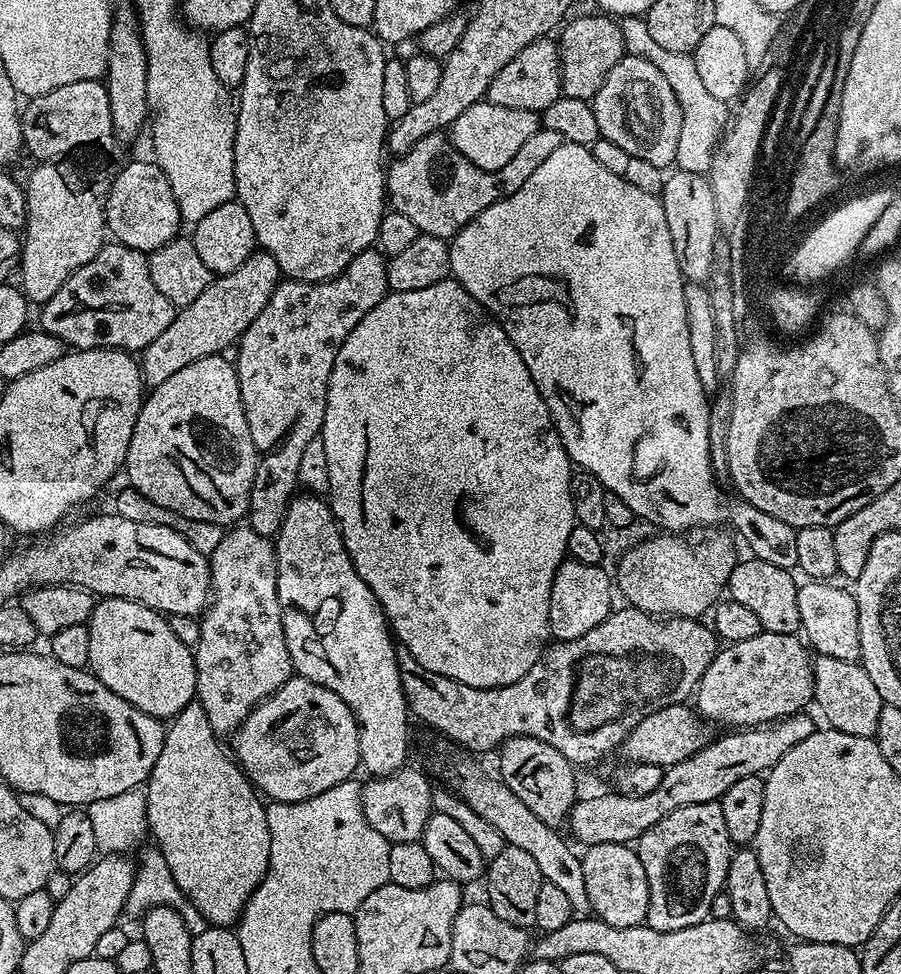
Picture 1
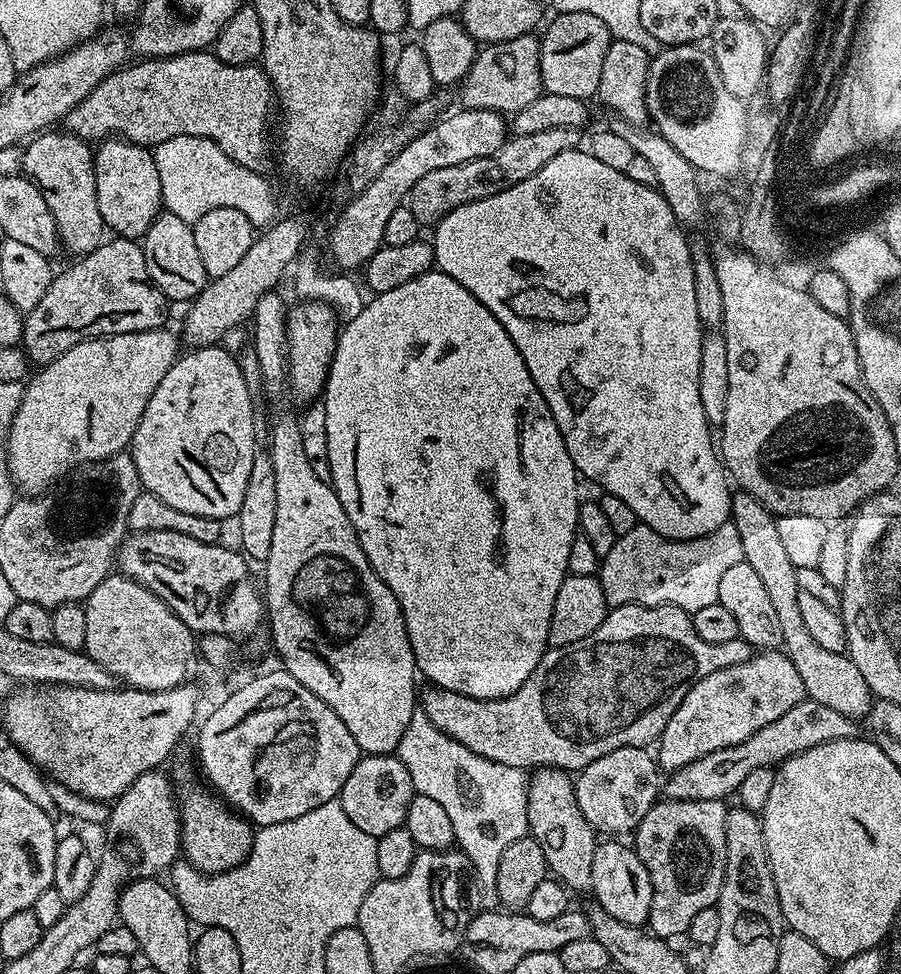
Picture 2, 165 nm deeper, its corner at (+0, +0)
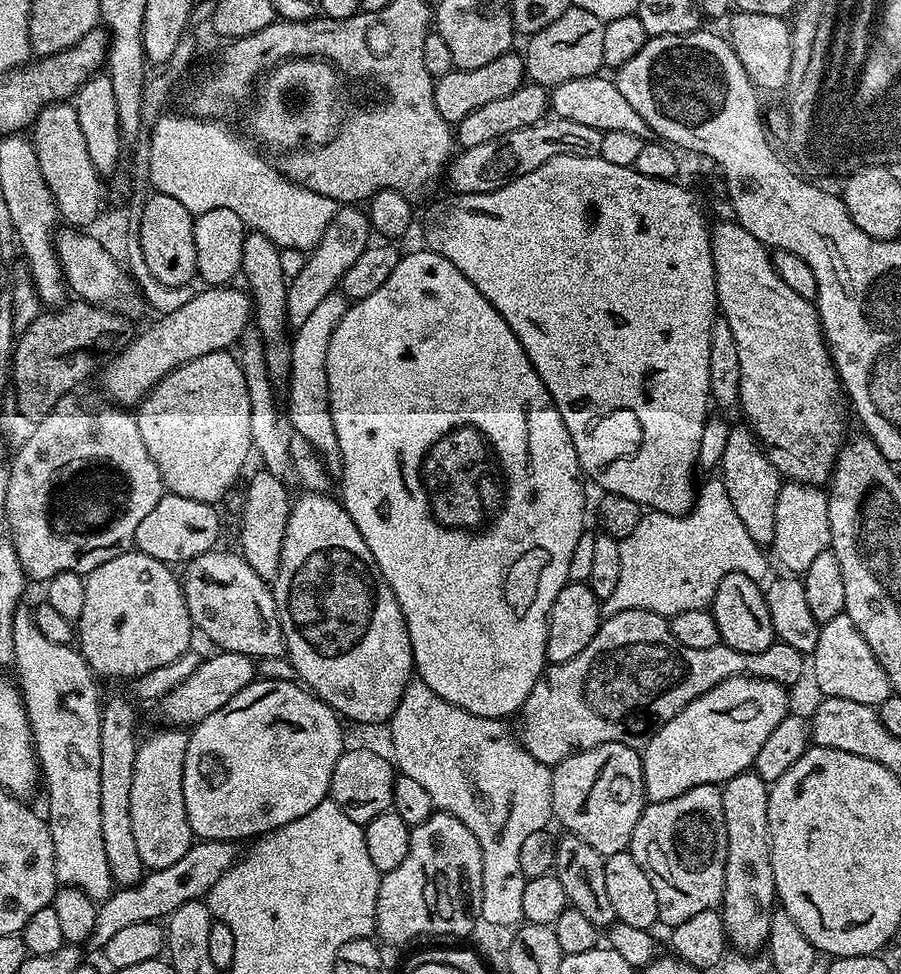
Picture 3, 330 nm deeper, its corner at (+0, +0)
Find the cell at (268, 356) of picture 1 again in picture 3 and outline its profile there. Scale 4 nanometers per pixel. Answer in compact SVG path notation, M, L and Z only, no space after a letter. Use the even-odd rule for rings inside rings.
M259 470L248 480L248 489L244 492L244 509L240 512L240 548L239 555L262 579L275 581L278 566L282 558L282 542L286 538L286 522L290 518L294 500L288 491L289 485L280 477L266 470Z

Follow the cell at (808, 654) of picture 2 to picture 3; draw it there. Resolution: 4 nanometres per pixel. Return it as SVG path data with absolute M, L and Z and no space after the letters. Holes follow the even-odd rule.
M747 425L731 427L718 472L726 486L726 494L730 494L730 502L734 502L734 510L738 518L742 518L742 526L746 526L750 538L754 538L758 545L771 545L774 538L774 506L778 506L782 477L770 462L764 445Z

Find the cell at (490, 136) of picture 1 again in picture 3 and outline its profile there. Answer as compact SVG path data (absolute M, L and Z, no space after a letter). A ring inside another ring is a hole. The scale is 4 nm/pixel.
M356 206L337 207L330 226L326 226L326 234L322 234L316 247L307 253L307 260L302 272L288 280L286 314L289 329L295 330L298 326L302 326L302 322L306 322L308 315L314 311L314 306L318 306L318 302L322 302L322 298L337 291L346 270L350 270L350 266L354 266L354 262L358 262L362 250L366 250L369 243L370 225L367 211Z

